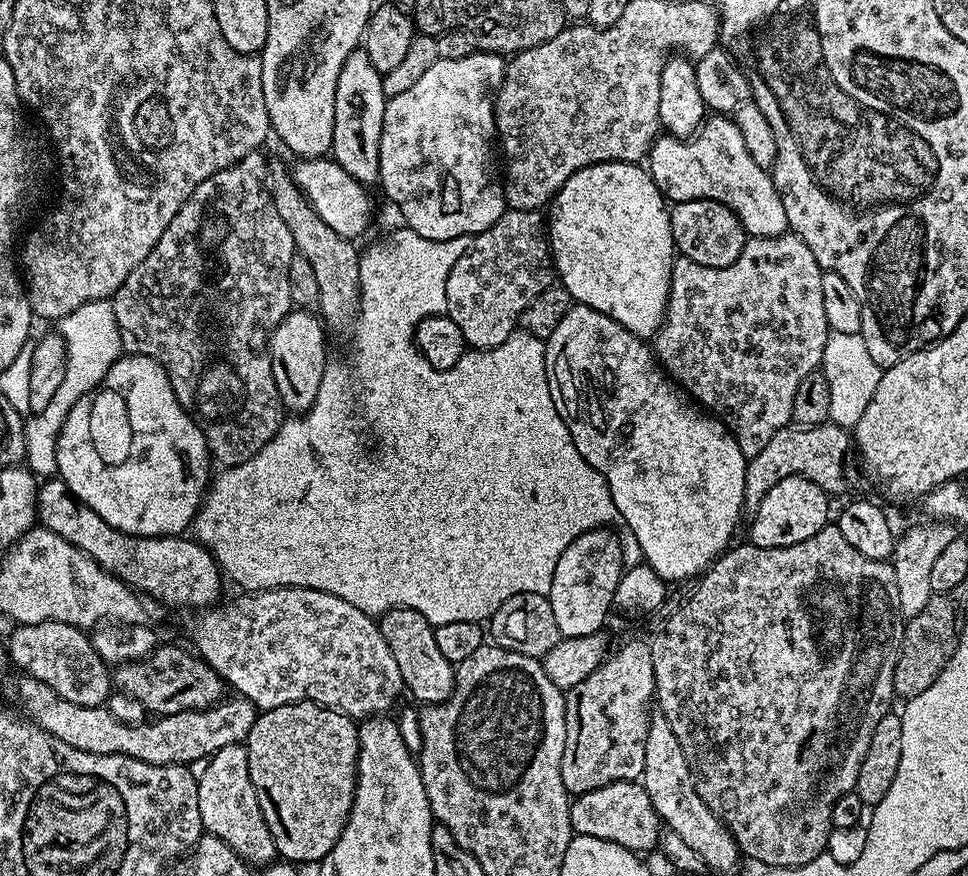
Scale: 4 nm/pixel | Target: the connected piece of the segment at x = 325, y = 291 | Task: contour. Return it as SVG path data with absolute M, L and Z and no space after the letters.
M273 171L270 176L270 191L272 201L282 214L282 222L292 235L296 244L295 251L306 256L314 270L314 277L318 280L318 312L329 325L344 324L361 311L360 294L360 259L361 253L356 252L356 244L344 236L334 234L322 218L313 210L303 198L303 193L297 188L295 181L290 180L289 173Z

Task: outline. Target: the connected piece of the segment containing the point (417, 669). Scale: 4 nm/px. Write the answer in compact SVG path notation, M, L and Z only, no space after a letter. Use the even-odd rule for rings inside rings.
M392 608L379 617L378 627L398 662L405 689L431 706L443 704L451 696L453 688L450 686L450 670L446 670L447 658L438 654L439 648L434 648L435 640L428 638L434 631L433 624L413 608Z

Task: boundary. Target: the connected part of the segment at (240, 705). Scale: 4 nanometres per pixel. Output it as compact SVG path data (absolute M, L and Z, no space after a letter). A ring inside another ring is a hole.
M46 682L28 684L28 696L24 696L20 706L28 712L26 716L31 723L60 740L64 748L76 747L98 755L120 753L151 764L185 766L191 765L191 760L203 761L213 756L222 750L222 746L244 744L258 715L256 705L247 697L232 694L229 700L221 699L207 708L153 719L153 724L123 724L114 713L107 712L107 707L83 708L74 702L66 702L66 698L50 690Z

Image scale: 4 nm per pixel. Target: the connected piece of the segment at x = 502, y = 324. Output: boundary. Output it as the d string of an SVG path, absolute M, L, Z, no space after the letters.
M517 208L506 210L484 232L471 237L468 248L454 263L446 282L446 315L462 330L465 345L476 350L493 348L517 331L525 310L542 294L553 287L554 261L539 211L527 212Z

